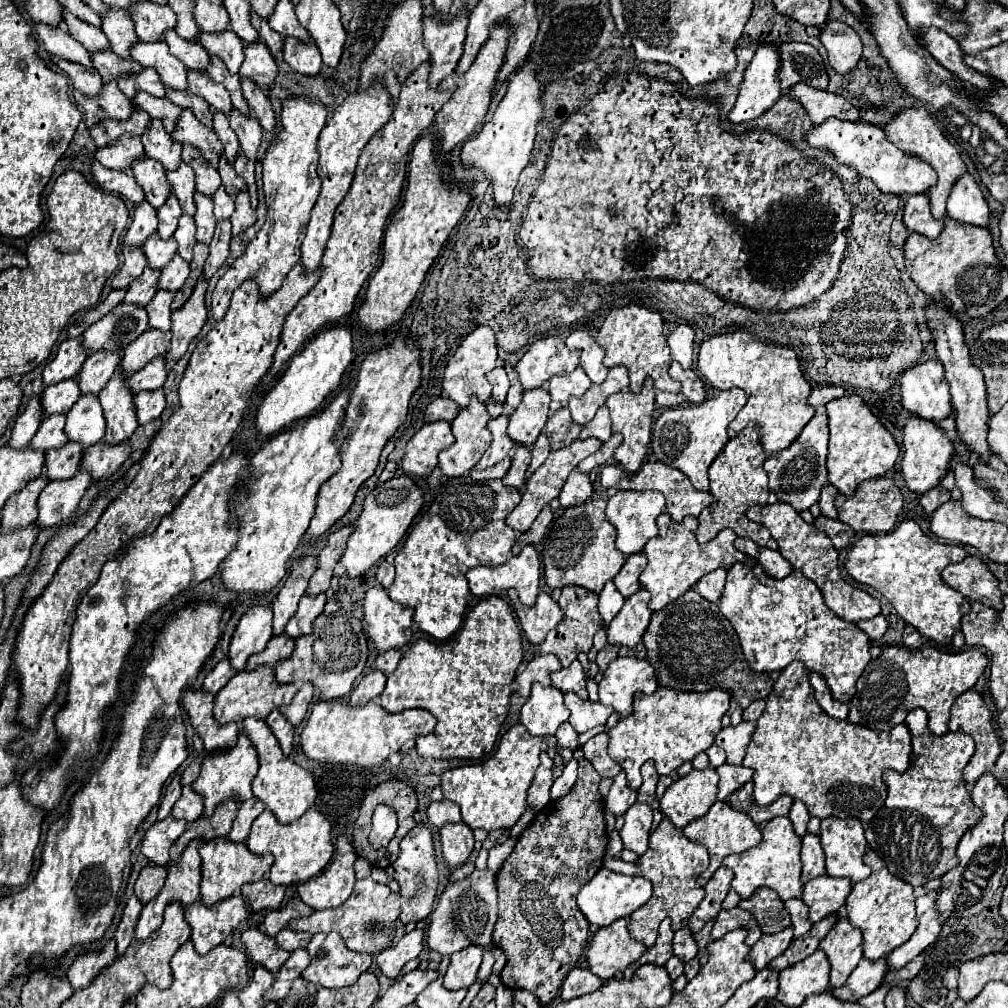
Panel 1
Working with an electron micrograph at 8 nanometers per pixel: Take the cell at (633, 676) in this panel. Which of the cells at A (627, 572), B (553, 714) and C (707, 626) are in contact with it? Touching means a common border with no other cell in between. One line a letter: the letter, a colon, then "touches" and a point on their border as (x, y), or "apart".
A: apart
B: apart
C: touches (653, 670)

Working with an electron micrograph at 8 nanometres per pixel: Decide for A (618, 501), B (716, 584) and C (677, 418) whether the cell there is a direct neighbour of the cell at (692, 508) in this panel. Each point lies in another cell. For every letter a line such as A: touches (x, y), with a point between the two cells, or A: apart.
A: touches (649, 489)
B: apart
C: touches (682, 472)

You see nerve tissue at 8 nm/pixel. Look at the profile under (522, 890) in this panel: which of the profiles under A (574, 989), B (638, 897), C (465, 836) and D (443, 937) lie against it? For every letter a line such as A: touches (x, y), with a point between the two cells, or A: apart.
A: touches (564, 979)
B: touches (578, 893)
C: apart
D: touches (497, 907)

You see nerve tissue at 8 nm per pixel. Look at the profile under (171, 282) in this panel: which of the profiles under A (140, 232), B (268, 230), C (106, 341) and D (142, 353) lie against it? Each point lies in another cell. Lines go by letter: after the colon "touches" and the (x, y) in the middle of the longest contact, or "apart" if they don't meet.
A: apart
B: apart
C: apart
D: apart

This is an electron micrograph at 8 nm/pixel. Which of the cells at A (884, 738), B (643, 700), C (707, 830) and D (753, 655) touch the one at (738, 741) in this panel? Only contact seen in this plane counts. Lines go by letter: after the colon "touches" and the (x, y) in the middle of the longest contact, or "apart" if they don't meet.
A: touches (749, 742)
B: touches (716, 736)
C: apart
D: apart

